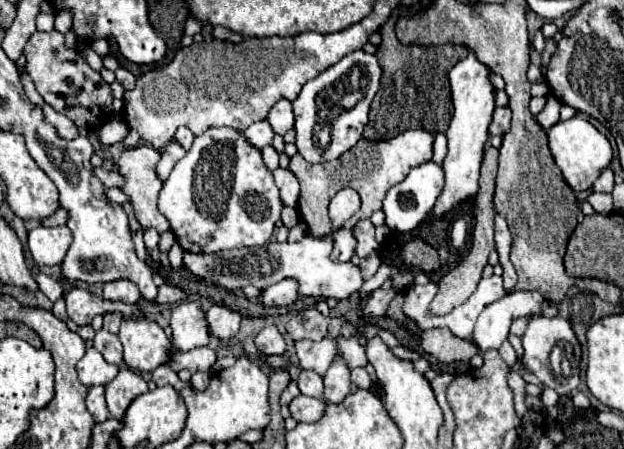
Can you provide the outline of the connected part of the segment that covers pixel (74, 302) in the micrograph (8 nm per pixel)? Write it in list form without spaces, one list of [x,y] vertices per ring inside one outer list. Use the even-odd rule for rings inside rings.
[[[73,288],[65,294],[65,304],[67,304],[67,316],[77,324],[85,326],[91,322],[93,316],[97,314],[107,314],[107,312],[121,312],[123,316],[139,314],[139,306],[123,304],[123,302],[107,302],[91,294],[87,288]]]

